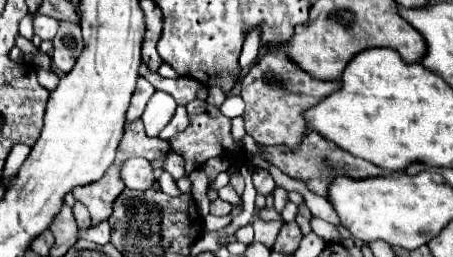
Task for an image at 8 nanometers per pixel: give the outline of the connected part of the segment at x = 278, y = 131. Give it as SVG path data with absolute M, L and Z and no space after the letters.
M265 53L251 67L247 77L241 83L241 97L245 101L245 129L261 145L297 145L305 135L303 111L313 107L321 97L337 91L339 81L319 81L293 65L283 53Z

